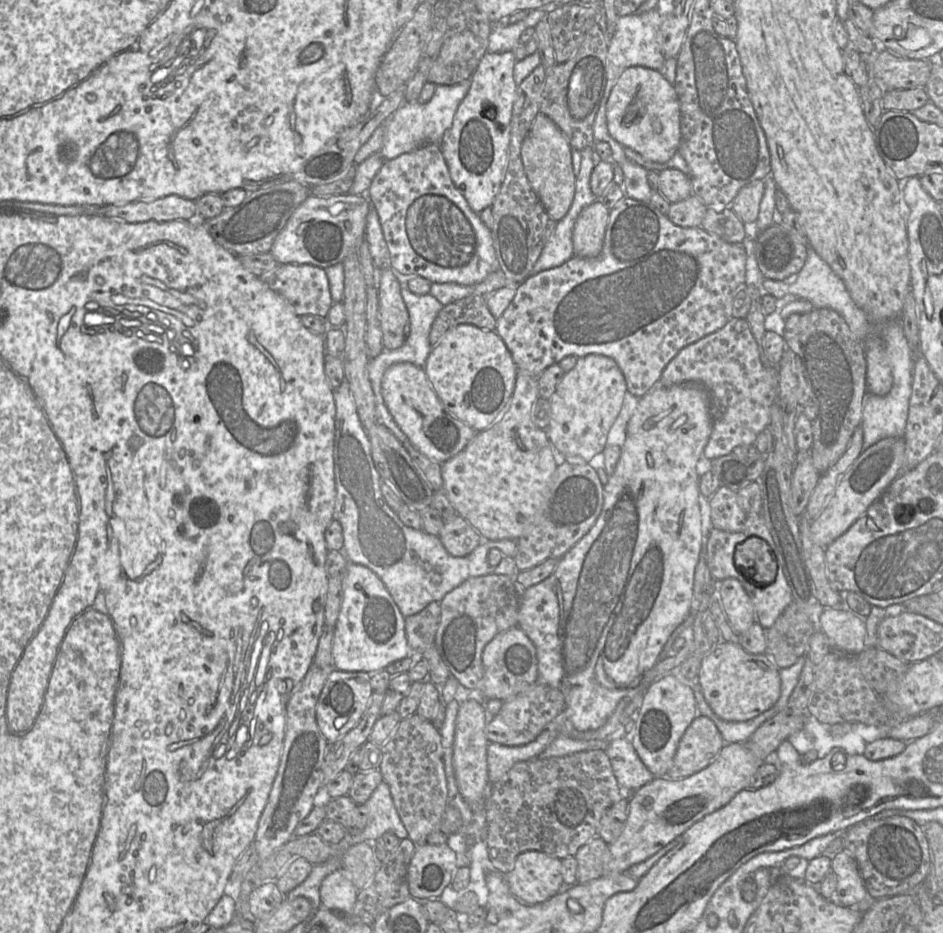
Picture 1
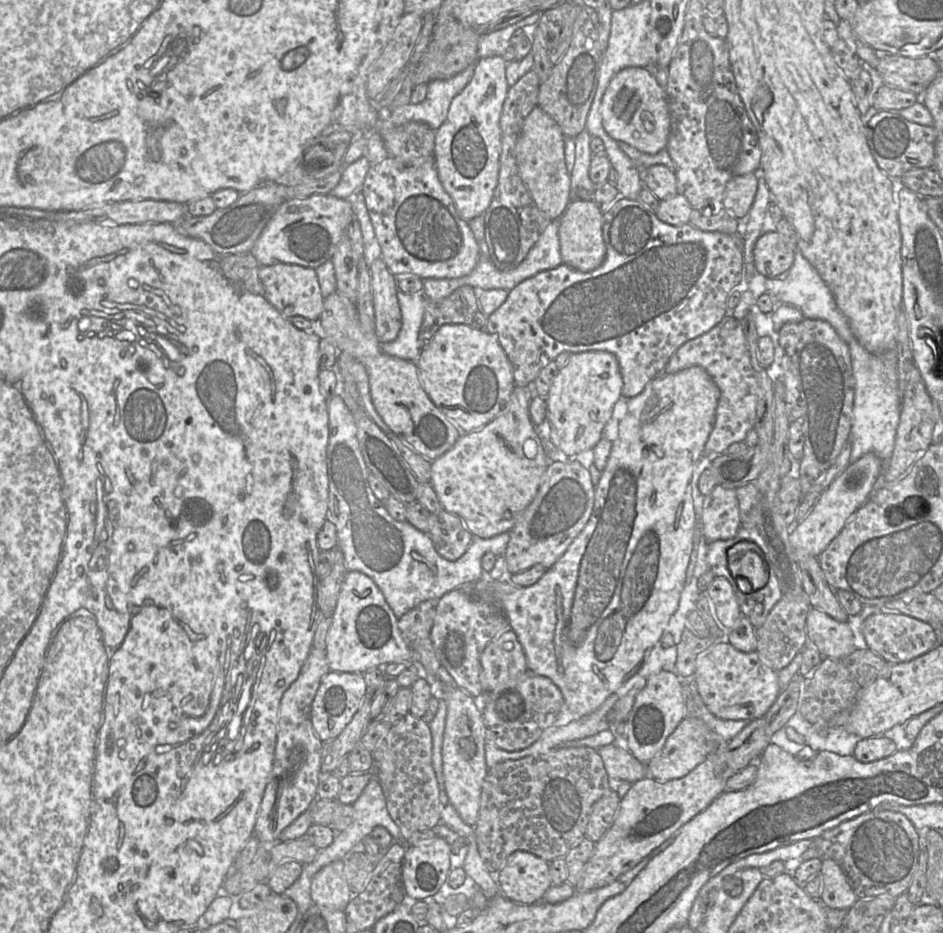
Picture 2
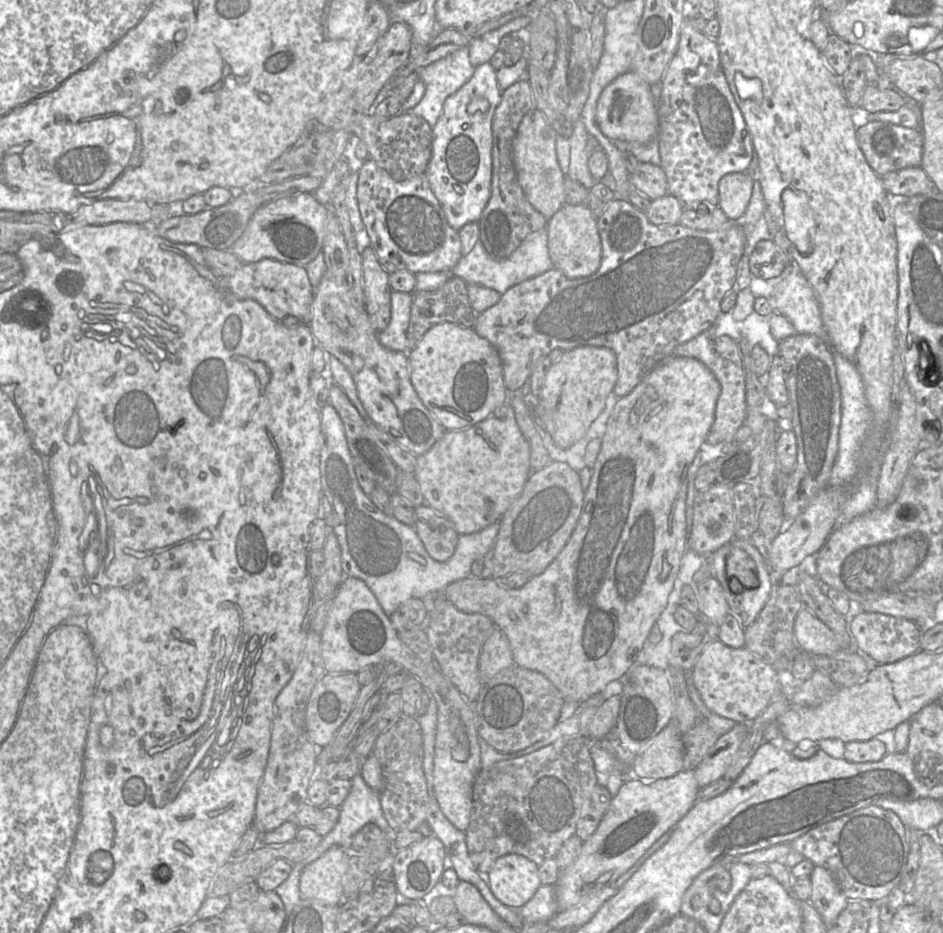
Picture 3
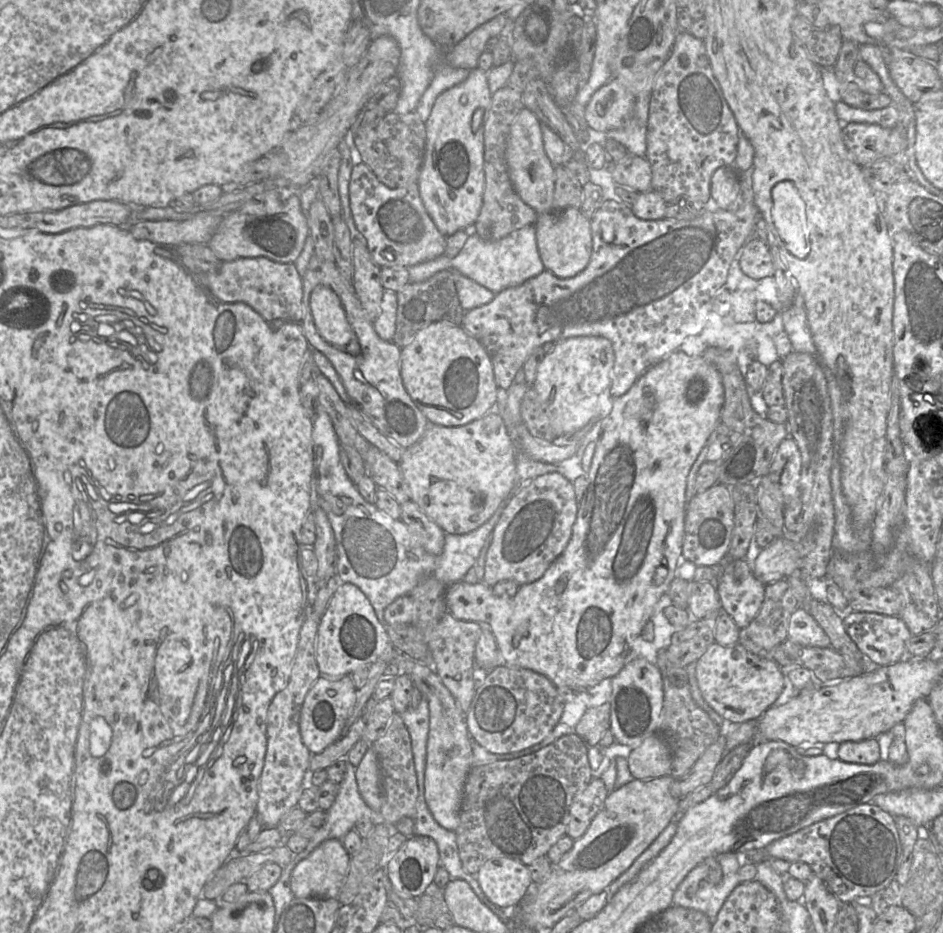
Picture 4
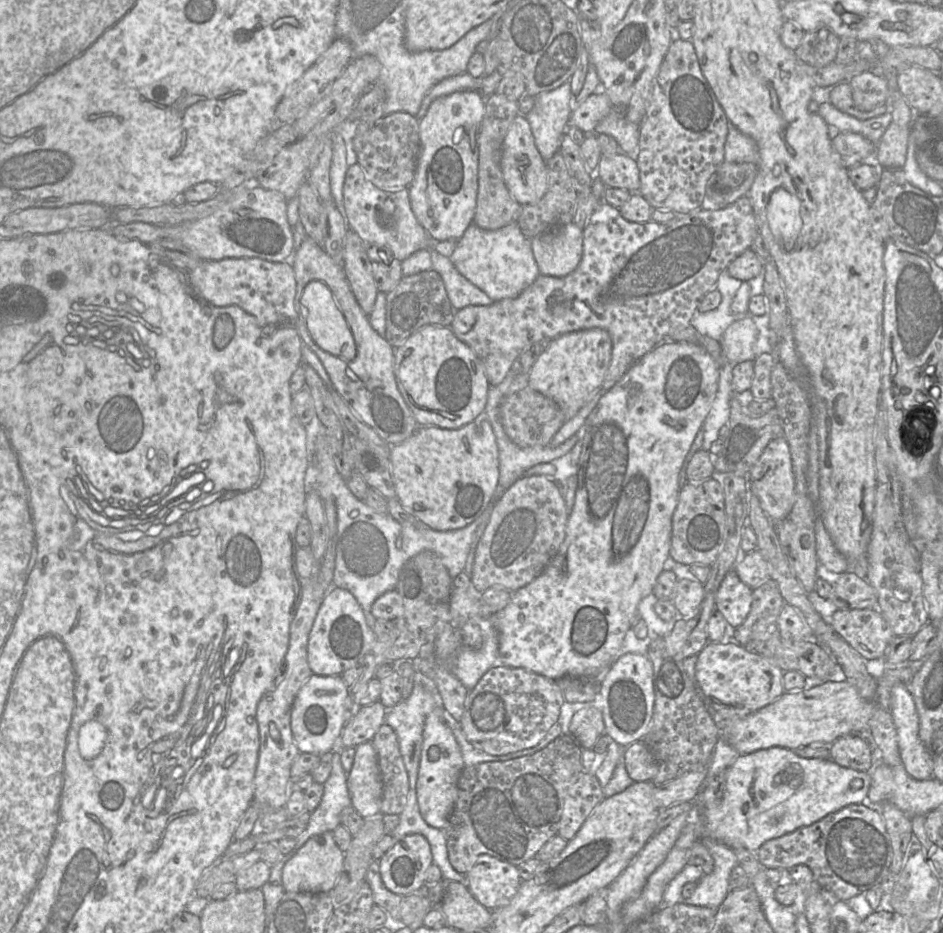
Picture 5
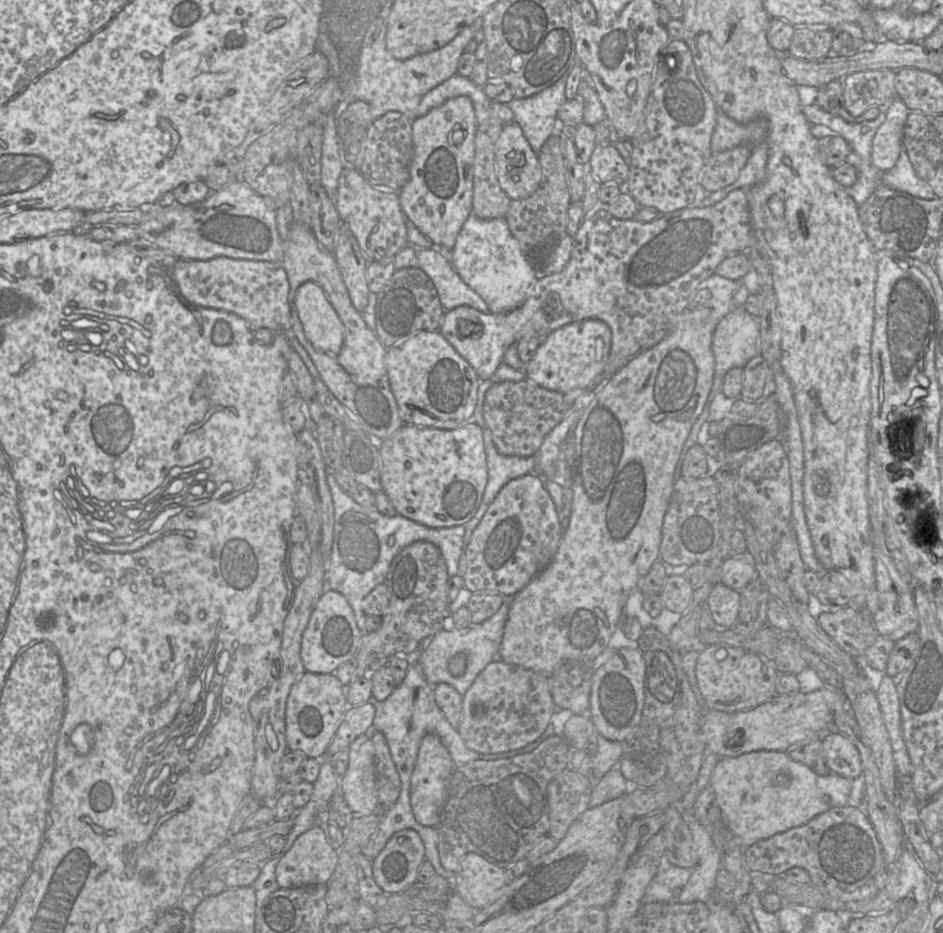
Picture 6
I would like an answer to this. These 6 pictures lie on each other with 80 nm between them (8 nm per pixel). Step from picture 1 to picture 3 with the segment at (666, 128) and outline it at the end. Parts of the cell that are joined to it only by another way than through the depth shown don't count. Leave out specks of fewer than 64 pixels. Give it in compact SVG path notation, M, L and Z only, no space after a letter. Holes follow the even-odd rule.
M632 71L619 75L602 91L597 102L596 121L602 133L611 140L645 144L657 139L659 118L651 86Z

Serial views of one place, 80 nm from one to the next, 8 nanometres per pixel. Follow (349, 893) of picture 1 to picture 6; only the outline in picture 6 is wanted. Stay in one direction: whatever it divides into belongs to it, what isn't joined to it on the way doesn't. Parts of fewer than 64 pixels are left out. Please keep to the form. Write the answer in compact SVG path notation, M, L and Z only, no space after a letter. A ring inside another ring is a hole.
M314 826L302 833L276 866L276 882L280 888L293 888L327 884L338 861L337 850L327 841L321 826Z

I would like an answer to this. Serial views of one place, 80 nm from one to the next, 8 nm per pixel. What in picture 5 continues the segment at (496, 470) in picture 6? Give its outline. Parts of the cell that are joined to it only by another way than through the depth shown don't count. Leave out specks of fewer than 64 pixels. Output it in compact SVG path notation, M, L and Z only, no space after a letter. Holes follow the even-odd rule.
M500 412L495 417L488 418L496 437L499 451L499 479L497 489L489 502L488 506L475 520L475 533L480 526L486 526L495 505L498 503L504 492L525 472L541 463L550 463L553 460L566 455L570 450L581 441L581 430L566 440L559 446L535 446L530 449L521 450L515 448L508 441L507 435L501 423Z

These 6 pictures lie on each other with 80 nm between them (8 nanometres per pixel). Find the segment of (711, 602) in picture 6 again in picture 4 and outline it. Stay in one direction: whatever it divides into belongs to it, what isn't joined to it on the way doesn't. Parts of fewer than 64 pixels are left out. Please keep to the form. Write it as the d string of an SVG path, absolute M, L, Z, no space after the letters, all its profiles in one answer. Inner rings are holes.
M752 538L747 553L743 559L733 560L730 557L725 556L718 565L711 566L717 568L717 579L715 585L719 595L721 609L722 611L726 612L731 616L731 618L734 620L735 624L738 626L739 629L742 629L749 625L749 623L756 617L764 600L766 585L760 582L752 572L754 567L754 560L761 549L762 548L756 546Z

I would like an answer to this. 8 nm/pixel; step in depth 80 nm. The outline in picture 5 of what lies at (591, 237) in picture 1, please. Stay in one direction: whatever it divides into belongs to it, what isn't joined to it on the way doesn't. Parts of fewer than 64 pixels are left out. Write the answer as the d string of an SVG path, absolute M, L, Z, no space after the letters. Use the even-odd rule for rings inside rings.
M570 222L534 237L531 243L540 274L564 277L581 261L583 229Z

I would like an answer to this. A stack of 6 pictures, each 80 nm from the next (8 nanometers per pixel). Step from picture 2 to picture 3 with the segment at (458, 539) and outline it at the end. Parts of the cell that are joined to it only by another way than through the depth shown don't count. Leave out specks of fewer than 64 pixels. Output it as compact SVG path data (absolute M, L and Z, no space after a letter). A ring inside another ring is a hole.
M428 505L416 506L413 529L427 553L436 561L445 562L453 555L459 534L444 515Z

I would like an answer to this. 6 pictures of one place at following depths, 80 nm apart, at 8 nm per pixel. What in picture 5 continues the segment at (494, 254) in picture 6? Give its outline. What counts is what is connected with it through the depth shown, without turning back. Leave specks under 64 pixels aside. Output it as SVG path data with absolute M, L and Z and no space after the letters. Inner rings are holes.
M472 223L457 241L450 257L459 273L486 293L494 302L515 298L540 275L531 246L517 223L497 230L484 230Z

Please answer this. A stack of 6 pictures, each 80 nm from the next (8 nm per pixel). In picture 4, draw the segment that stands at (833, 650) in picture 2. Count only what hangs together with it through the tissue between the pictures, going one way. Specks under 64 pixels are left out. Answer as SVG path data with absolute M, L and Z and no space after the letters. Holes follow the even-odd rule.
M799 606L790 617L788 639L803 646L830 647L827 634L802 606Z

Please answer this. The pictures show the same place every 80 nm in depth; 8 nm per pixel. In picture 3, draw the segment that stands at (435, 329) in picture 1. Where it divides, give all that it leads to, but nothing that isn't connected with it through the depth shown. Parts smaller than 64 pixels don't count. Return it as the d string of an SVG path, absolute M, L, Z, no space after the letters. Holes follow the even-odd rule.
M454 276L433 291L413 291L410 321L406 331L408 350L414 348L431 327L442 322L473 329L477 315L470 305L466 282L458 277Z

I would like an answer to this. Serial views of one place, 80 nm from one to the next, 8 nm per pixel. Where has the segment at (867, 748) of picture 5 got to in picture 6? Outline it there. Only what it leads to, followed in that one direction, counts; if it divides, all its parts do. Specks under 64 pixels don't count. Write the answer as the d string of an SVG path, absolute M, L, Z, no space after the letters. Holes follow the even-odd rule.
M827 731L821 738L823 757L830 772L854 779L863 774L859 752L855 745L837 731Z

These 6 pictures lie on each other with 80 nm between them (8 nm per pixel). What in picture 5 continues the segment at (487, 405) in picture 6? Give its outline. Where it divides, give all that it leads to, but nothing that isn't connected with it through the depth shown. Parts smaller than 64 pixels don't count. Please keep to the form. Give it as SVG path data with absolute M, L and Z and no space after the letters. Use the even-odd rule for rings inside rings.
M529 386L502 400L500 418L509 439L523 448L549 445L566 421L564 413L552 399Z

